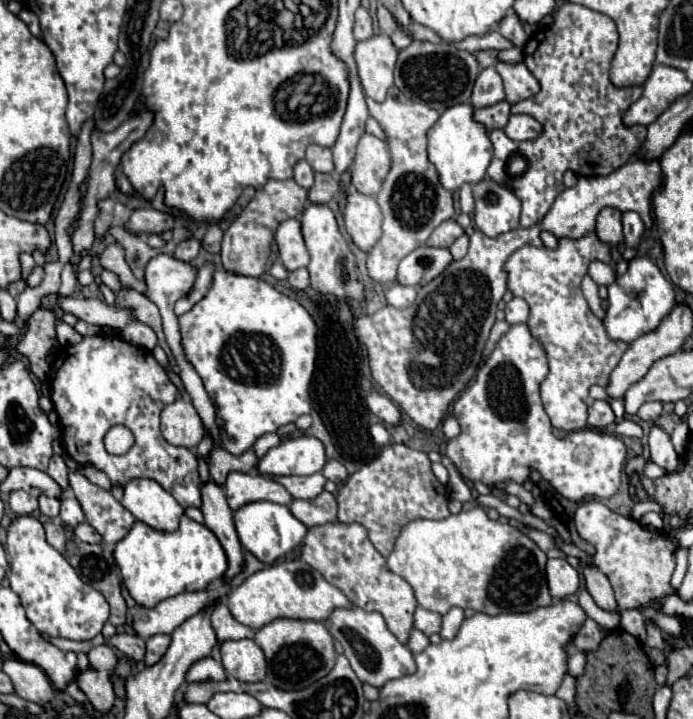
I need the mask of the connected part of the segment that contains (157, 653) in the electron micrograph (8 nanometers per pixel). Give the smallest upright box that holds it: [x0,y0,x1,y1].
[146,634,170,664]

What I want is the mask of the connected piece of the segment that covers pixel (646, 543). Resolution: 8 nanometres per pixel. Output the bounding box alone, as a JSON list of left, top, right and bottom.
[574,500,676,610]

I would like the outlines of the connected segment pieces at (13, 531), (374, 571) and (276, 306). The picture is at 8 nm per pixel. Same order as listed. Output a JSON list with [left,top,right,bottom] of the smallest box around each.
[[6,516,110,640],[302,524,418,644],[178,268,318,456]]

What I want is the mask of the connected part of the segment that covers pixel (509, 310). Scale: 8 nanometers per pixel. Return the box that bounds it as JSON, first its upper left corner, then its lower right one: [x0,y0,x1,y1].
[506,298,530,324]

